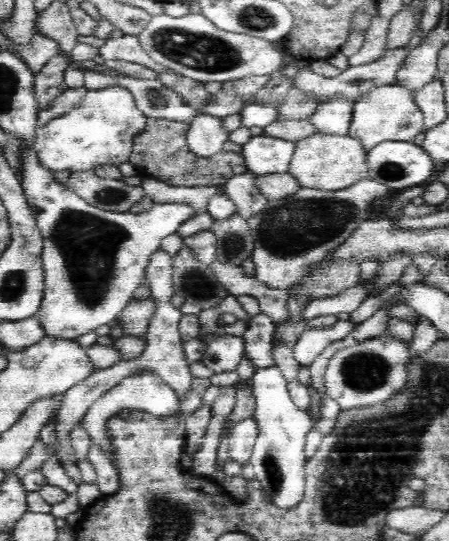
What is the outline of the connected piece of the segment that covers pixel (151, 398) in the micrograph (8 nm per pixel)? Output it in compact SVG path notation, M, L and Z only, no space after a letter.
M133 373L127 375L125 379L121 380L119 385L106 391L95 403L91 404L89 411L84 415L82 422L87 433L91 436L95 445L99 445L104 449L106 457L115 459L115 449L109 439L106 425L113 415L116 415L121 409L137 408L139 411L147 411L157 416L171 416L175 412L182 412L179 410L179 399L174 389L171 389L160 377L152 373Z

